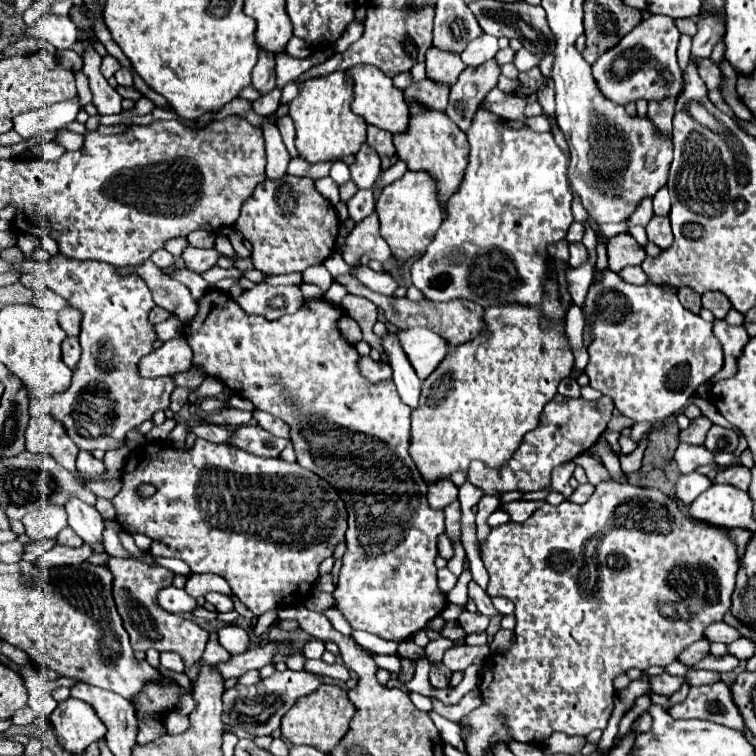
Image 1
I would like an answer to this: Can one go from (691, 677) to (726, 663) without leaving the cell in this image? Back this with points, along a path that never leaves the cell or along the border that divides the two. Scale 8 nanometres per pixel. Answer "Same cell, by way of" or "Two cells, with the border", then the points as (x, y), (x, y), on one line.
Two cells, with the border (691, 668), (694, 670), (717, 672), (721, 675)

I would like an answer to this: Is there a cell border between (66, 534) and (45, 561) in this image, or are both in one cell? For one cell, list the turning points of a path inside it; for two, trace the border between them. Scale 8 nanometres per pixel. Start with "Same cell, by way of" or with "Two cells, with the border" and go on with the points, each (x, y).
Two cells, with the border (56, 544), (66, 545), (69, 547), (80, 547), (82, 546), (82, 544), (85, 543)

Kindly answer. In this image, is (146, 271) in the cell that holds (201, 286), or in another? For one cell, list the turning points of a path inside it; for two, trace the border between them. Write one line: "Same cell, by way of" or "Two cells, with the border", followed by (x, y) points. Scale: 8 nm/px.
Two cells, with the border (168, 272), (169, 277), (172, 277), (173, 279), (177, 279), (181, 283), (184, 283), (189, 288), (193, 298), (197, 301)

